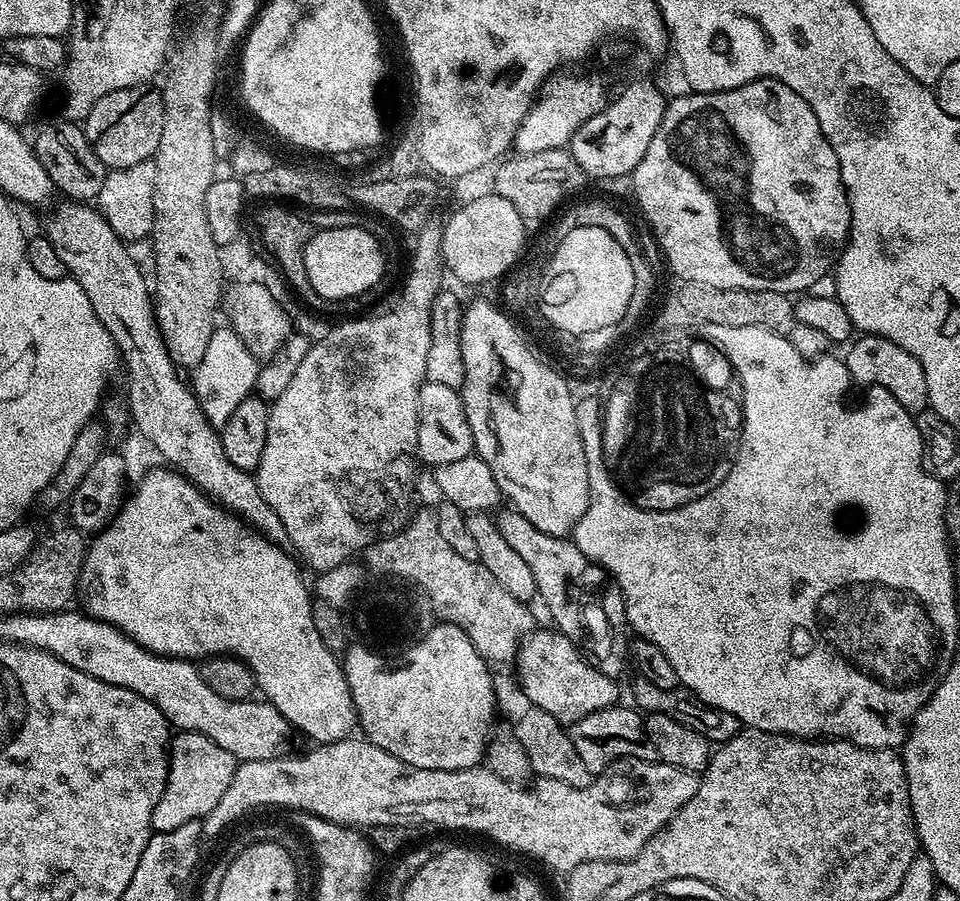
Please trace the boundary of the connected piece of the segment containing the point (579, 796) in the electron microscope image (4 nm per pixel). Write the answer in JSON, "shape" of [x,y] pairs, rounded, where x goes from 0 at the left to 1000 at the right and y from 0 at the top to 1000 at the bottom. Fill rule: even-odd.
{"shape":[[[381,819],[371,820],[353,821],[347,826],[329,826],[318,839],[297,837],[286,839],[280,844],[255,844],[247,847],[246,858],[240,868],[240,873],[235,877],[235,881],[231,881],[227,895],[223,895],[223,899],[219,899],[219,903],[214,906],[210,911],[211,927],[214,929],[225,928],[236,915],[244,913],[249,906],[256,905],[261,897],[279,897],[282,892],[288,897],[296,897],[295,899],[308,898],[325,901],[327,905],[331,905],[346,913],[370,917],[375,921],[386,921],[394,915],[423,915],[426,913],[427,908],[432,908],[434,911],[443,910],[446,915],[455,915],[458,919],[484,919],[488,923],[501,923],[502,927],[509,928],[510,931],[518,932],[519,936],[526,937],[527,940],[534,941],[538,946],[547,946],[548,949],[564,954],[571,963],[580,963],[584,970],[591,970],[602,960],[616,954],[659,954],[669,943],[669,939],[673,939],[673,935],[677,935],[677,930],[681,930],[681,926],[690,922],[695,917],[698,908],[702,908],[702,903],[706,903],[706,899],[710,895],[715,895],[715,890],[719,890],[719,886],[723,886],[723,881],[727,881],[727,872],[729,871],[729,861],[726,858],[706,855],[706,850],[689,848],[682,841],[666,844],[659,839],[647,839],[645,844],[640,845],[635,851],[629,853],[615,869],[605,875],[590,872],[590,868],[581,868],[577,863],[569,863],[568,861],[561,862],[557,867],[559,870],[551,869],[549,872],[543,872],[533,870],[531,867],[525,867],[523,862],[513,857],[507,850],[497,850],[485,855],[440,855],[410,841],[410,837],[398,832],[398,828],[390,828]]]}

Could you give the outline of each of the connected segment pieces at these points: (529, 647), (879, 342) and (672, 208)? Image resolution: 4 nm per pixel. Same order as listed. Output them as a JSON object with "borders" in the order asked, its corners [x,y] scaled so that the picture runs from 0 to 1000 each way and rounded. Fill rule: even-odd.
{"borders":[[[[555,699],[541,714],[538,726],[535,749],[542,754],[549,780],[556,786],[569,788],[577,798],[589,806],[610,797],[623,788],[631,788],[643,780],[643,756],[627,748],[606,727],[603,719],[583,700],[563,701]]],[[[903,371],[889,376],[882,386],[883,395],[878,396],[878,402],[893,427],[896,425],[900,426],[899,428],[927,433],[927,437],[931,437],[931,442],[940,446],[943,455],[951,459],[961,457],[967,453],[965,415],[960,415],[960,402],[956,402],[952,393],[940,388],[940,384],[923,375]]],[[[803,87],[786,89],[772,98],[755,102],[721,102],[717,107],[704,107],[695,112],[692,130],[677,158],[669,180],[657,192],[659,198],[659,219],[667,225],[671,240],[677,252],[683,256],[683,266],[700,296],[700,302],[708,306],[709,312],[744,319],[748,322],[763,323],[810,323],[820,326],[838,326],[846,320],[858,305],[868,301],[875,286],[875,279],[883,269],[885,235],[883,221],[879,214],[873,178],[865,158],[856,149],[856,140],[852,140],[852,131],[848,122],[834,107],[827,104],[823,95],[813,89]]]]}

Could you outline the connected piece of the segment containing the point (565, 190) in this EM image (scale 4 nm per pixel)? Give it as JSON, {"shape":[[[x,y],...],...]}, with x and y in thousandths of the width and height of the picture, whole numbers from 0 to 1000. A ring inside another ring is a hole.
{"shape":[[[588,164],[565,166],[560,171],[533,171],[522,176],[516,186],[517,196],[514,198],[511,208],[540,233],[547,246],[570,245],[589,225],[586,222],[595,213],[602,212],[604,203],[609,203],[610,200],[607,189],[598,180],[595,168]]]}

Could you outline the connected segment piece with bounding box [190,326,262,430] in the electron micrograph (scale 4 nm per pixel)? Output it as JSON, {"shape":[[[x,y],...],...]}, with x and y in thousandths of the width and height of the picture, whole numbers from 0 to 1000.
{"shape":[[[226,363],[224,371],[219,375],[219,384],[215,384],[215,393],[210,393],[210,402],[206,402],[206,406],[199,414],[200,422],[198,417],[198,430],[203,435],[215,464],[226,477],[233,475],[235,468],[240,468],[240,459],[244,459],[248,446],[264,438],[272,407],[272,401],[254,383],[252,375],[248,375],[248,371],[242,367],[241,363]]]}

